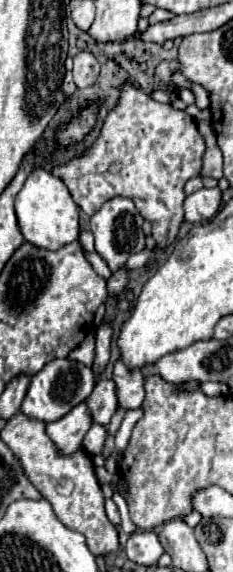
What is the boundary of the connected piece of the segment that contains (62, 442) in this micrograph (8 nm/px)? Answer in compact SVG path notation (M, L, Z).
M78 404L66 416L56 422L46 424L46 434L54 442L58 454L74 454L82 450L82 438L86 436L88 428L92 426L92 418L88 416L86 404Z

